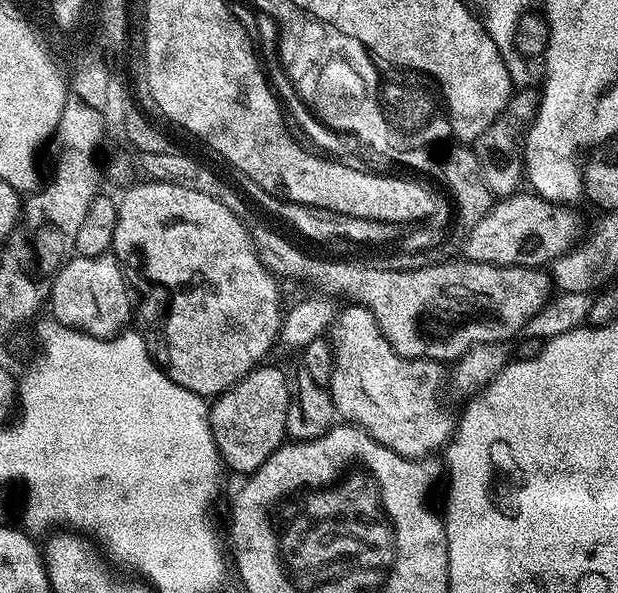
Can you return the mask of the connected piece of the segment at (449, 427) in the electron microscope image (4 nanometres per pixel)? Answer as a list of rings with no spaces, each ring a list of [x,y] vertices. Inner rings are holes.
[[[348,306],[348,309],[341,311],[337,315],[336,319],[333,320],[331,328],[326,333],[327,339],[330,341],[332,346],[332,382],[330,385],[330,391],[332,394],[332,401],[336,407],[337,413],[347,423],[361,428],[362,431],[368,433],[382,446],[386,446],[390,450],[394,450],[398,455],[404,456],[408,460],[419,460],[421,458],[431,457],[431,452],[436,452],[445,447],[448,441],[452,439],[453,431],[458,423],[455,415],[451,416],[446,409],[440,405],[440,387],[446,384],[446,370],[444,374],[445,365],[438,360],[406,360],[400,356],[390,346],[390,342],[386,342],[386,338],[382,334],[382,330],[378,326],[378,322],[374,318],[374,314],[370,314],[368,308],[362,308],[359,306]]]

